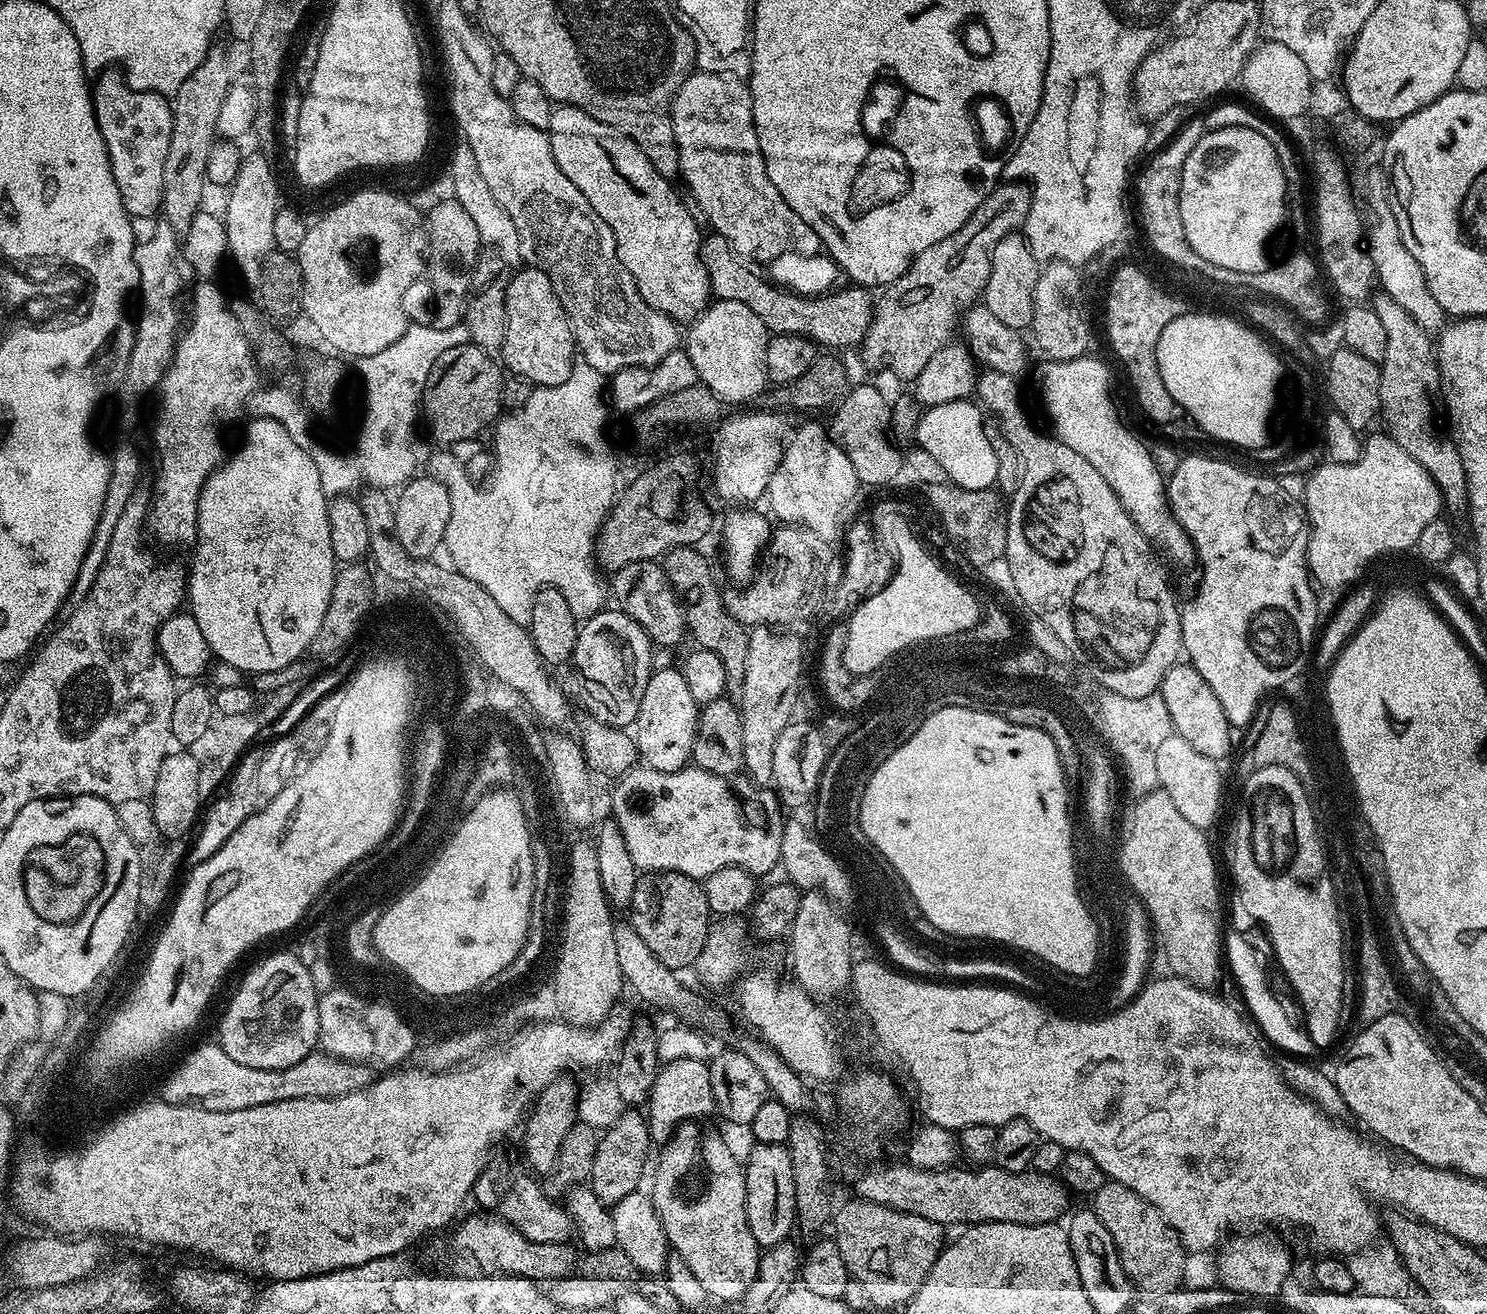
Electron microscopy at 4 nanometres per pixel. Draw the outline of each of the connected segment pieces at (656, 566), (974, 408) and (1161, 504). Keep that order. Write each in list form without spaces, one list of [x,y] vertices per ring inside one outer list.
[[[656,560],[630,562],[611,573],[610,580],[612,580],[612,596],[616,599],[615,607],[630,618],[634,618],[634,622],[642,626],[642,630],[650,637],[653,645],[660,646],[666,643],[668,632],[685,631],[685,605],[678,593],[672,589],[663,567]]]
[[[971,399],[942,402],[925,407],[920,413],[915,438],[919,448],[926,454],[931,454],[941,464],[942,470],[946,470],[952,484],[975,492],[991,489],[998,474],[996,448],[988,441],[983,415],[985,416],[985,413],[981,405]]]
[[[1092,354],[1073,360],[1048,360],[1040,368],[1040,396],[1052,419],[1051,431],[1056,439],[1070,446],[1074,454],[1082,454],[1082,458],[1110,482],[1110,490],[1118,494],[1126,514],[1130,514],[1134,526],[1142,530],[1144,537],[1174,563],[1193,563],[1196,548],[1168,506],[1165,473],[1156,465],[1156,457],[1150,448],[1120,421],[1116,413],[1116,404],[1112,401],[1112,376],[1107,366],[1095,360]]]

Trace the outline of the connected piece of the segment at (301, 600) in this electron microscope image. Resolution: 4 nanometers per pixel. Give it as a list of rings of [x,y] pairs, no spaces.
[[[257,416],[249,419],[248,429],[236,448],[236,453],[229,455],[220,467],[209,476],[206,486],[202,486],[202,494],[198,498],[196,511],[196,542],[191,549],[192,569],[186,572],[186,604],[192,617],[202,629],[202,635],[210,646],[213,657],[222,663],[230,663],[245,674],[257,672],[273,672],[290,666],[290,662],[301,659],[311,649],[314,638],[322,626],[322,618],[326,618],[326,606],[330,606],[330,598],[334,590],[334,582],[338,571],[338,561],[334,554],[334,546],[330,546],[330,520],[328,518],[329,497],[322,490],[322,478],[318,478],[318,466],[314,466],[311,451],[303,448],[297,437],[289,434],[276,420],[268,416]]]

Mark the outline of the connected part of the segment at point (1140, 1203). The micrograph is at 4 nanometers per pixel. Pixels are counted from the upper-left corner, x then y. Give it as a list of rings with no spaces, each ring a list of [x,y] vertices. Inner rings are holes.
[[[1108,1180],[1091,1197],[1090,1207],[1096,1217],[1110,1230],[1122,1270],[1137,1289],[1144,1294],[1170,1291],[1181,1283],[1186,1249],[1177,1234],[1162,1218],[1162,1214],[1146,1198],[1134,1194],[1130,1186]]]

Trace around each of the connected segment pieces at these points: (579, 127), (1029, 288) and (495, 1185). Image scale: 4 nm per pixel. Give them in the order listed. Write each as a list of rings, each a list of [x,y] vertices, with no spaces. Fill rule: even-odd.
[[[569,104],[553,107],[550,114],[550,126],[546,129],[550,150],[554,154],[554,162],[582,194],[586,194],[586,202],[594,206],[598,218],[610,226],[616,243],[616,253],[626,266],[630,278],[638,286],[638,294],[654,310],[666,314],[670,319],[677,322],[691,322],[713,299],[710,278],[706,274],[706,266],[700,257],[700,241],[702,231],[696,225],[697,217],[688,213],[686,205],[680,201],[680,196],[675,192],[673,181],[668,180],[638,150],[638,146],[629,136],[624,136],[618,130],[614,130],[606,122],[598,122],[598,118],[590,118],[582,110],[578,110]]]
[[[1019,231],[1012,232],[1002,242],[998,242],[992,251],[990,278],[984,287],[982,303],[988,307],[990,314],[1006,326],[1017,330],[1031,329],[1034,318],[1034,290],[1038,286],[1041,265],[1034,258],[1027,239]]]
[[[519,1159],[517,1160],[512,1160],[509,1164],[489,1162],[476,1179],[474,1200],[484,1207],[481,1209],[485,1213],[495,1214],[508,1224],[513,1224],[527,1240],[539,1244],[563,1244],[571,1241],[574,1225],[567,1207],[563,1203],[555,1204],[546,1188],[544,1193],[544,1188],[540,1185],[543,1183]]]

